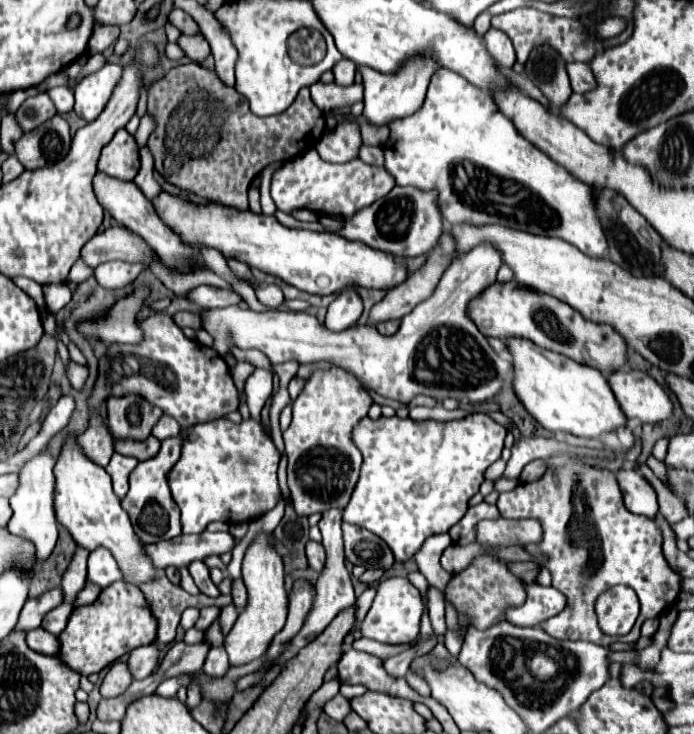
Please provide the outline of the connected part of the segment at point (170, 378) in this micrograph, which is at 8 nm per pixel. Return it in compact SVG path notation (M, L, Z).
M152 314L142 326L146 332L144 342L110 346L108 354L100 360L96 390L90 398L92 408L98 408L100 402L110 396L134 392L174 416L182 428L238 410L238 390L230 368L214 348L188 340L168 314Z

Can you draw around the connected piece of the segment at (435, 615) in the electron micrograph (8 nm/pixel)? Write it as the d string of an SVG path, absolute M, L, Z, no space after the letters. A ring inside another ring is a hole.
M436 588L428 590L428 608L430 608L430 621L436 635L443 635L446 630L444 596L438 594Z

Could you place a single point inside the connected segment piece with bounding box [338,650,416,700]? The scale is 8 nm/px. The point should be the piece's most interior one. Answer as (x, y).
(355, 667)

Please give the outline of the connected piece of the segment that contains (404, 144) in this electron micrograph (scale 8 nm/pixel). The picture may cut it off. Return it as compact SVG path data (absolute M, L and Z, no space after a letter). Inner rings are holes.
M436 70L422 108L408 118L400 118L390 126L390 140L384 146L386 170L394 176L398 186L414 186L418 190L436 190L436 206L446 224L476 222L476 226L498 222L502 226L524 230L540 236L562 238L586 256L606 258L608 240L600 224L596 196L592 188L574 178L566 168L556 164L550 156L528 142L514 126L514 122L496 110L492 96L482 94L452 70Z

